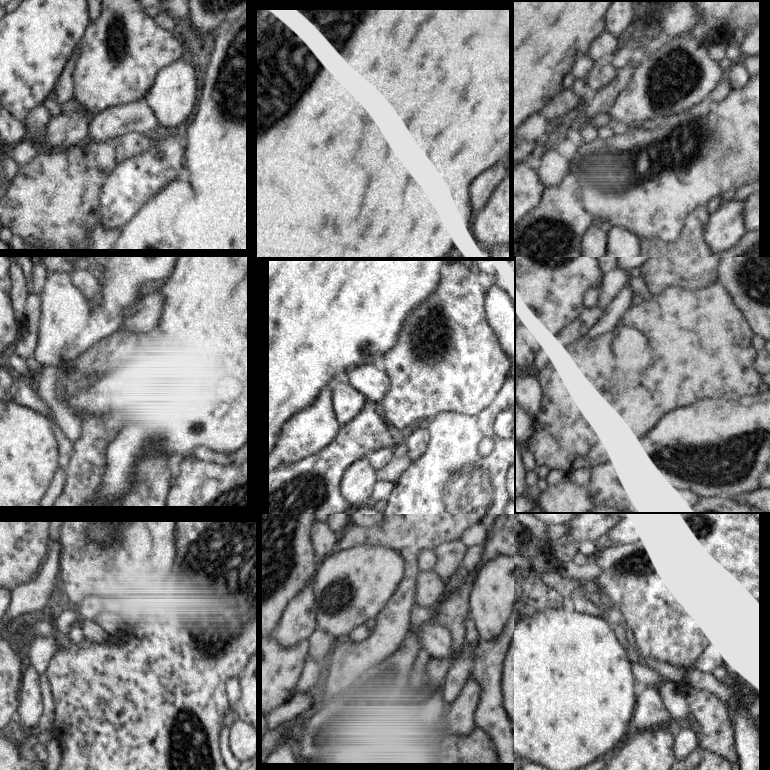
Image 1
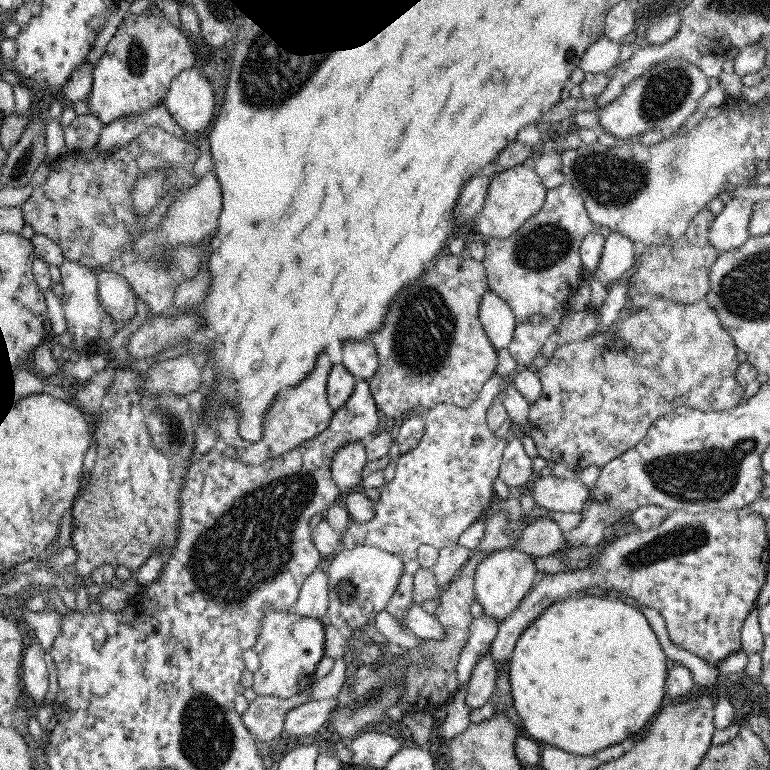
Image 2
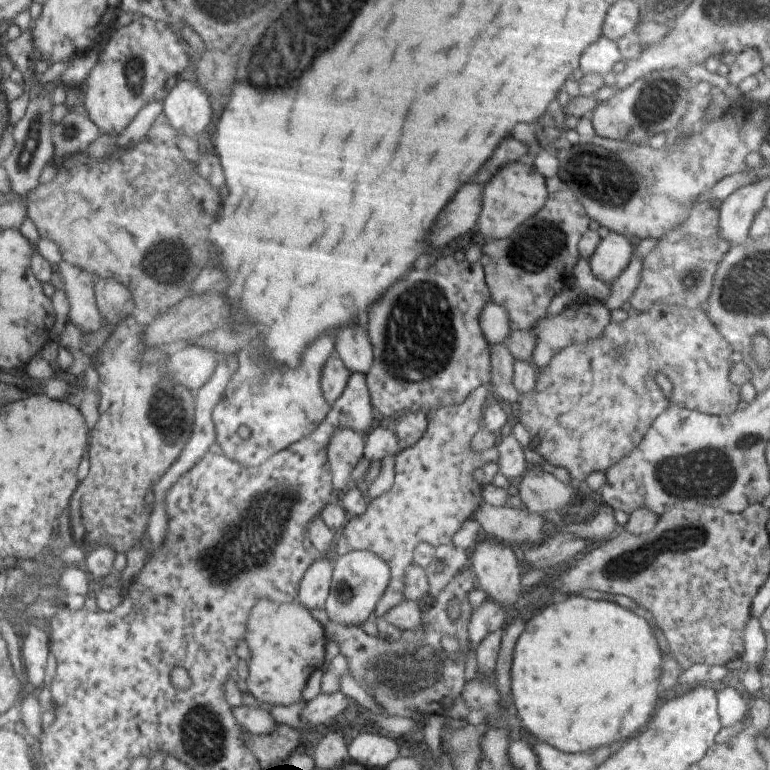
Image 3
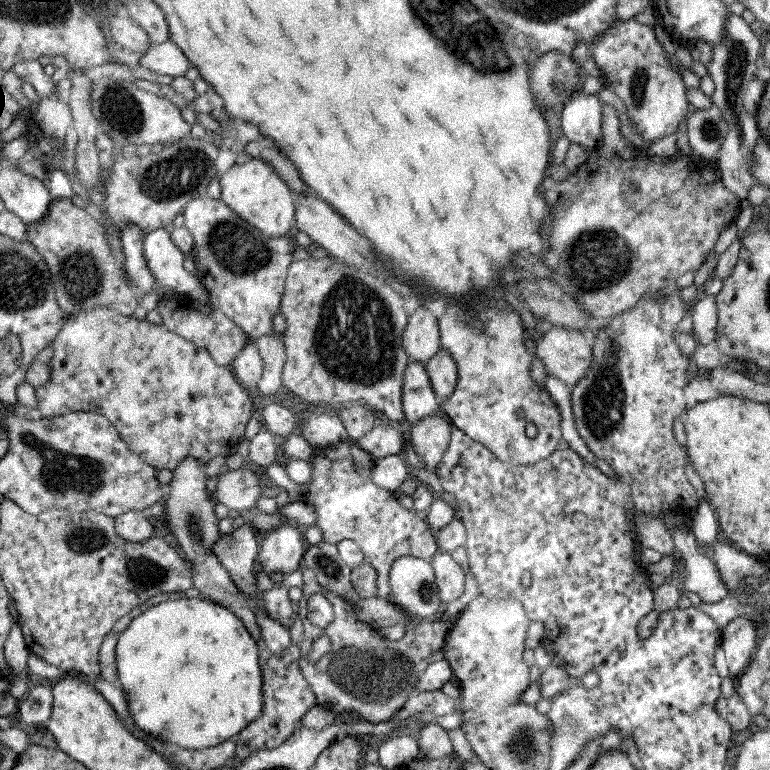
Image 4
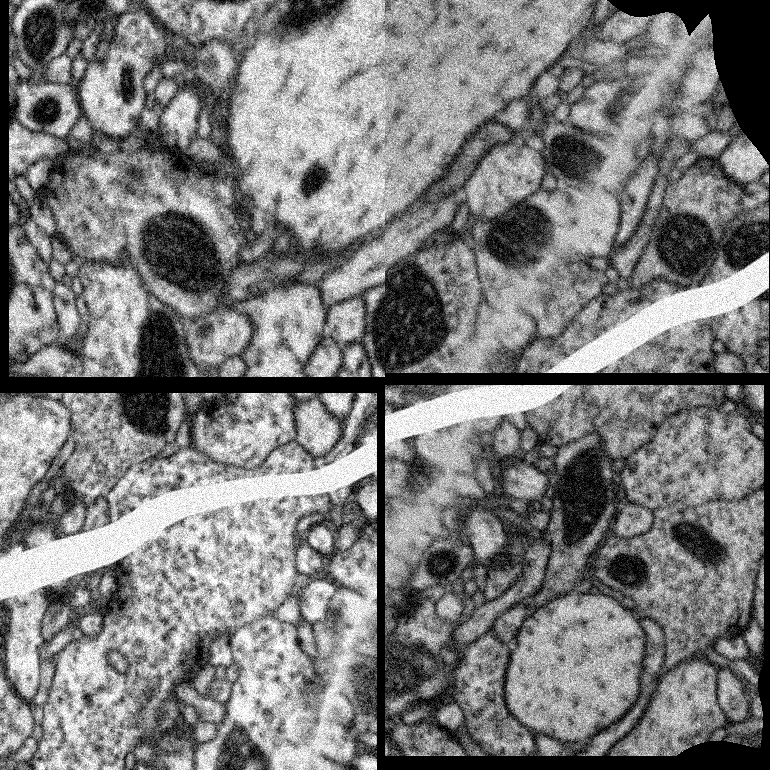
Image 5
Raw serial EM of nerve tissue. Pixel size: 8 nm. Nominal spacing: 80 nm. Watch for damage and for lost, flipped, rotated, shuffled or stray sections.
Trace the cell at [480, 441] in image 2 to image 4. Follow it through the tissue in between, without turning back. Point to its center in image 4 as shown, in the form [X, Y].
[349, 507]

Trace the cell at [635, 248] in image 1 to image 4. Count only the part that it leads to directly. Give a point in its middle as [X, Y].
[165, 261]

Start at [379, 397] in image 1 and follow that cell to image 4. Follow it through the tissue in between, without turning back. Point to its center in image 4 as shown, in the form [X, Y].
[420, 337]

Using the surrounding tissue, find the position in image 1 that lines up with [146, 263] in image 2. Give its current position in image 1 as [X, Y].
[122, 266]

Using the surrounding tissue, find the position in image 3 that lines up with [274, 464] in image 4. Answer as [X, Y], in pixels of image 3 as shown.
[495, 464]

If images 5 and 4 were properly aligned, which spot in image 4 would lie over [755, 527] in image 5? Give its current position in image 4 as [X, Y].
[15, 538]

